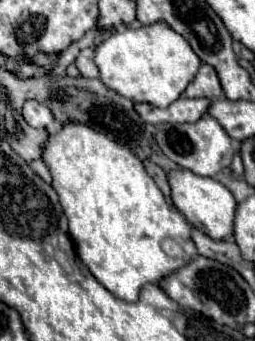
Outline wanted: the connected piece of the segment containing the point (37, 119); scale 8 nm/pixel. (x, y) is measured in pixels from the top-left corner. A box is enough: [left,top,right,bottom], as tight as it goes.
[22,100,54,128]

